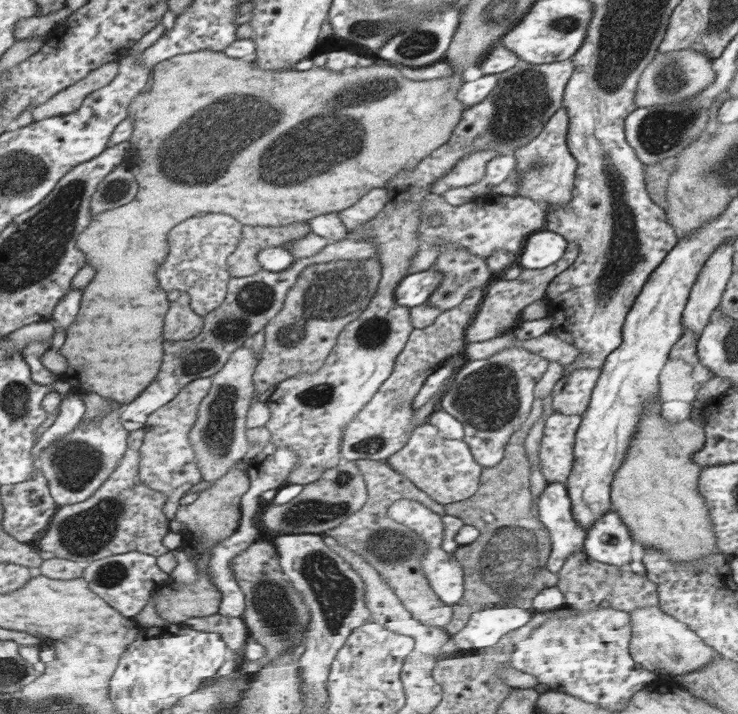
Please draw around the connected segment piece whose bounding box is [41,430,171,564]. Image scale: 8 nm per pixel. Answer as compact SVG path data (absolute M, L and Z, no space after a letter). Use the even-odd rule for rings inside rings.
M137 430L131 434L129 450L123 462L111 474L111 480L105 482L87 502L59 508L51 528L41 540L43 552L55 552L57 558L83 564L93 564L101 558L127 552L147 552L157 558L171 552L165 542L165 538L171 534L171 518L165 512L169 496L155 492L155 488L141 480L141 448L145 444L145 436L147 430Z

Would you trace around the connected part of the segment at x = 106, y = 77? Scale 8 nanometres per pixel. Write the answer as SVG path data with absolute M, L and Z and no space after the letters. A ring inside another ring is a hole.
M109 62L105 66L99 66L97 70L93 70L87 78L83 78L75 86L69 86L67 90L59 92L55 98L51 98L49 102L45 102L37 108L31 108L33 122L43 122L47 118L75 114L77 110L83 108L85 100L91 94L103 90L105 86L111 86L111 82L115 82L115 78L119 78L119 74L121 74L121 62Z

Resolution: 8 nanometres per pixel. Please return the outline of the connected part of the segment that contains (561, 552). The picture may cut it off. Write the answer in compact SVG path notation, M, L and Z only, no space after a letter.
M547 482L537 502L539 520L543 522L543 526L547 526L551 536L551 558L547 558L547 566L551 572L559 572L559 568L571 554L583 552L587 534L575 520L573 504L563 484Z

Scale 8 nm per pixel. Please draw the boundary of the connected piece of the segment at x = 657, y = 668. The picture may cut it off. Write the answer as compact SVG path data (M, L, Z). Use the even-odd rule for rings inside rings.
M659 606L631 612L631 626L633 626L633 638L629 644L631 656L649 672L657 672L659 678L669 680L681 674L699 672L719 662L721 658L715 648L707 646L695 632L691 632L683 622L665 614Z

